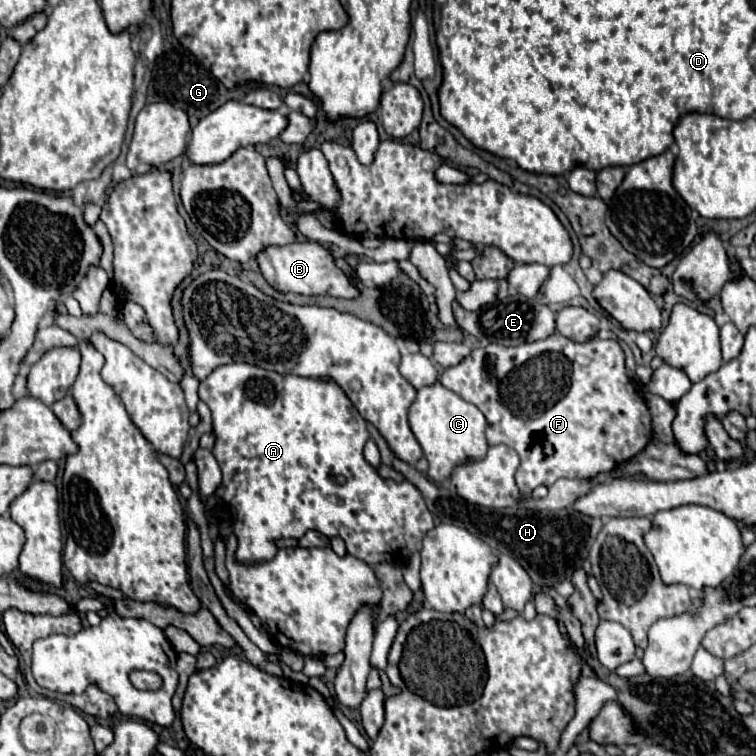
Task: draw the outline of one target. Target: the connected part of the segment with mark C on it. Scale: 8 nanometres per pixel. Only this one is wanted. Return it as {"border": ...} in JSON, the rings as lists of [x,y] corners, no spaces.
{"border":[[[440,382],[418,390],[418,396],[410,406],[408,420],[416,440],[424,450],[424,456],[430,462],[428,478],[432,478],[436,484],[448,480],[458,464],[464,464],[468,460],[482,460],[486,456],[488,444],[484,436],[484,414],[474,404],[460,398],[456,392],[444,388]]]}

